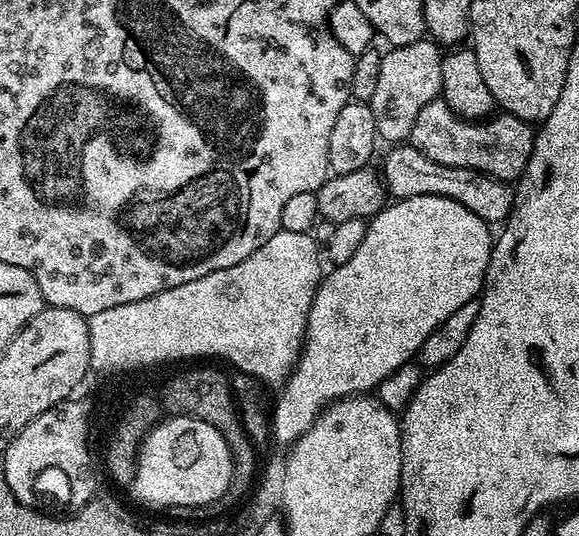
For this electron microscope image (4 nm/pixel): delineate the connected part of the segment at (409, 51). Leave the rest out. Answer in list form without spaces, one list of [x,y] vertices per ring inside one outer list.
[[[423,38],[410,45],[398,45],[389,47],[380,57],[382,67],[378,69],[378,82],[374,86],[374,98],[370,101],[374,110],[374,126],[376,135],[381,141],[389,140],[389,145],[395,146],[401,142],[407,141],[414,130],[414,118],[418,118],[422,106],[426,102],[437,99],[440,96],[440,87],[442,86],[442,55],[441,45],[437,44],[431,38]]]

